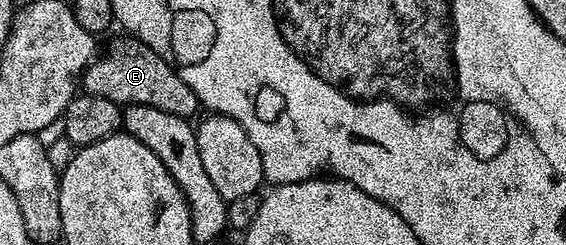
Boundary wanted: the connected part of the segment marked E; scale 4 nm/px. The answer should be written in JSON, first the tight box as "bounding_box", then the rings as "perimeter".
{"bounding_box":[82,35,201,118],"perimeter":[[[120,35],[120,38],[101,52],[82,74],[83,92],[102,95],[114,104],[145,105],[158,107],[158,111],[170,111],[179,117],[195,118],[196,109],[201,108],[200,100],[178,79],[178,75],[146,43],[131,35]]]}

